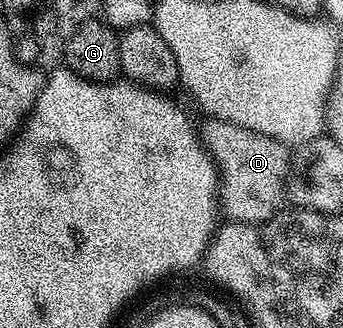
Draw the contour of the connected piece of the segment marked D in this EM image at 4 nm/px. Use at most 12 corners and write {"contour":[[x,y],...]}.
{"contour":[[212,117],[201,143],[226,220],[266,223],[287,195],[291,151]]}

